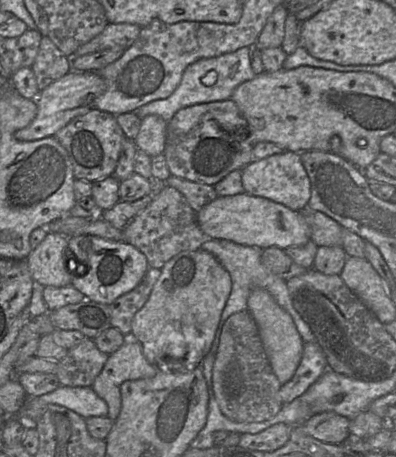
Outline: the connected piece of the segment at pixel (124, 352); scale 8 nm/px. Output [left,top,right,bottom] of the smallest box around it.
[91,338,156,421]

